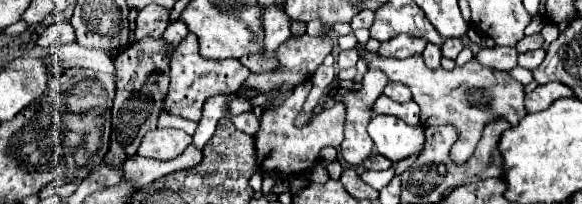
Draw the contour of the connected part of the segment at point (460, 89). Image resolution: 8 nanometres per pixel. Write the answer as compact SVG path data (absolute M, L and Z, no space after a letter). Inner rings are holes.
M363 48L363 58L367 60L369 68L379 68L387 74L389 80L405 84L413 92L413 100L421 108L421 124L433 126L433 124L451 124L459 130L459 140L455 142L451 150L451 158L455 164L463 164L473 154L473 148L482 136L483 129L489 120L493 118L505 118L511 126L517 126L519 120L527 114L523 108L523 84L519 84L515 78L511 78L509 72L491 70L477 62L477 58L471 58L463 66L455 66L453 70L435 68L429 70L421 58L421 54L413 54L403 60L395 58L379 58L377 54L371 54Z

